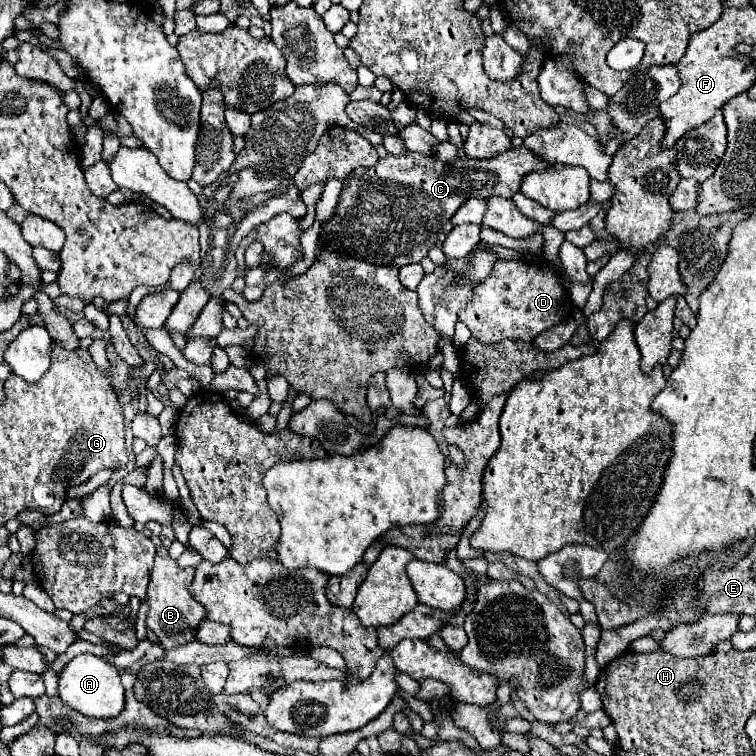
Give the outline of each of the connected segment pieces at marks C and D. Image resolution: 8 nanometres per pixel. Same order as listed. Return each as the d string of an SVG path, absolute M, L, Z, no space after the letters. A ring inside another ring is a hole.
M526 146L510 148L486 160L462 158L452 164L412 150L400 156L388 154L368 170L358 168L348 176L348 198L340 198L346 208L334 210L318 236L316 248L330 248L338 256L354 256L356 260L396 268L420 262L436 244L442 226L470 196L512 198L528 172L544 168L548 168L548 162L542 164Z
M498 260L492 276L476 290L476 298L458 314L472 336L484 344L500 340L534 340L540 332L562 324L572 314L572 300L558 282L554 268L546 264L526 264ZM538 332L538 334L536 334Z

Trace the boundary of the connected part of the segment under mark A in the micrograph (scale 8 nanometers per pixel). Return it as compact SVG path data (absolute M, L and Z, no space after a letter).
M80 654L64 666L58 676L58 696L72 710L92 718L114 718L124 708L124 688L118 670L94 654Z

